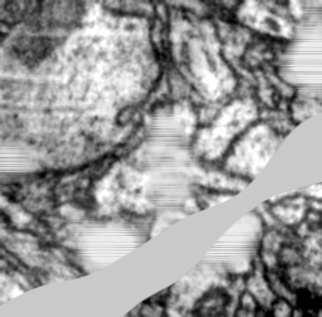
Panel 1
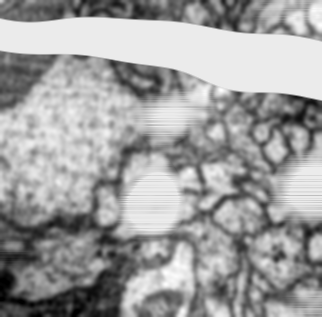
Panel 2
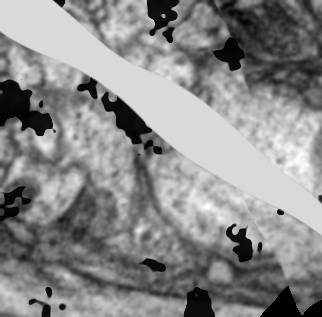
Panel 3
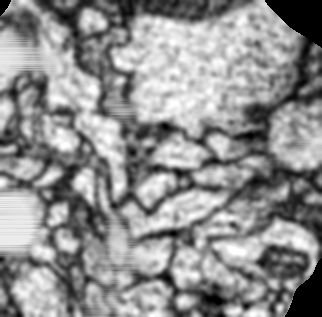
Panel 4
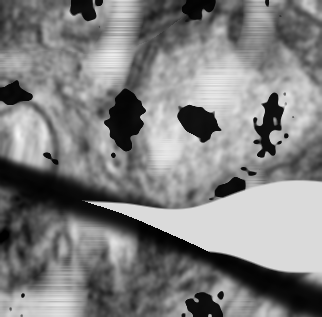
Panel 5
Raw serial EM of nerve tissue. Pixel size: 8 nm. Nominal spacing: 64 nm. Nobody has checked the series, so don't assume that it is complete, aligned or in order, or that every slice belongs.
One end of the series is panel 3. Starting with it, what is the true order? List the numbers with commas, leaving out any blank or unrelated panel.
3, 5, 1, 2, 4

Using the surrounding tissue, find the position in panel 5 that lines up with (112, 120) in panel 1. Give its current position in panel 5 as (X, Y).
(168, 181)

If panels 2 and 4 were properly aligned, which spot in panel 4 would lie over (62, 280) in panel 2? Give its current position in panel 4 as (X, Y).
(302, 160)

